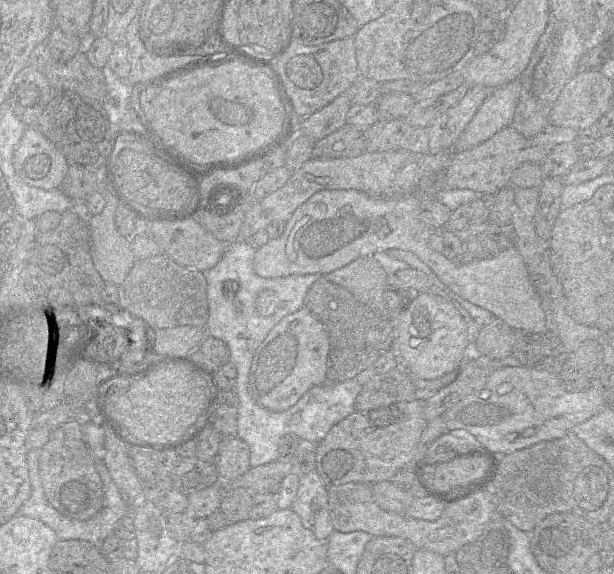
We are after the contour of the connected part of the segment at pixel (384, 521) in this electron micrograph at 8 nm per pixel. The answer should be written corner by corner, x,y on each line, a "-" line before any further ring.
350,482
343,485
327,486
328,512
334,530
343,533
363,531
373,537
401,537
411,541
416,550
425,549
446,556
449,553
455,553
466,544
472,544
483,533
495,515
499,515
491,488
477,492
456,503
445,505
438,519
428,521
383,510
375,501
372,484

